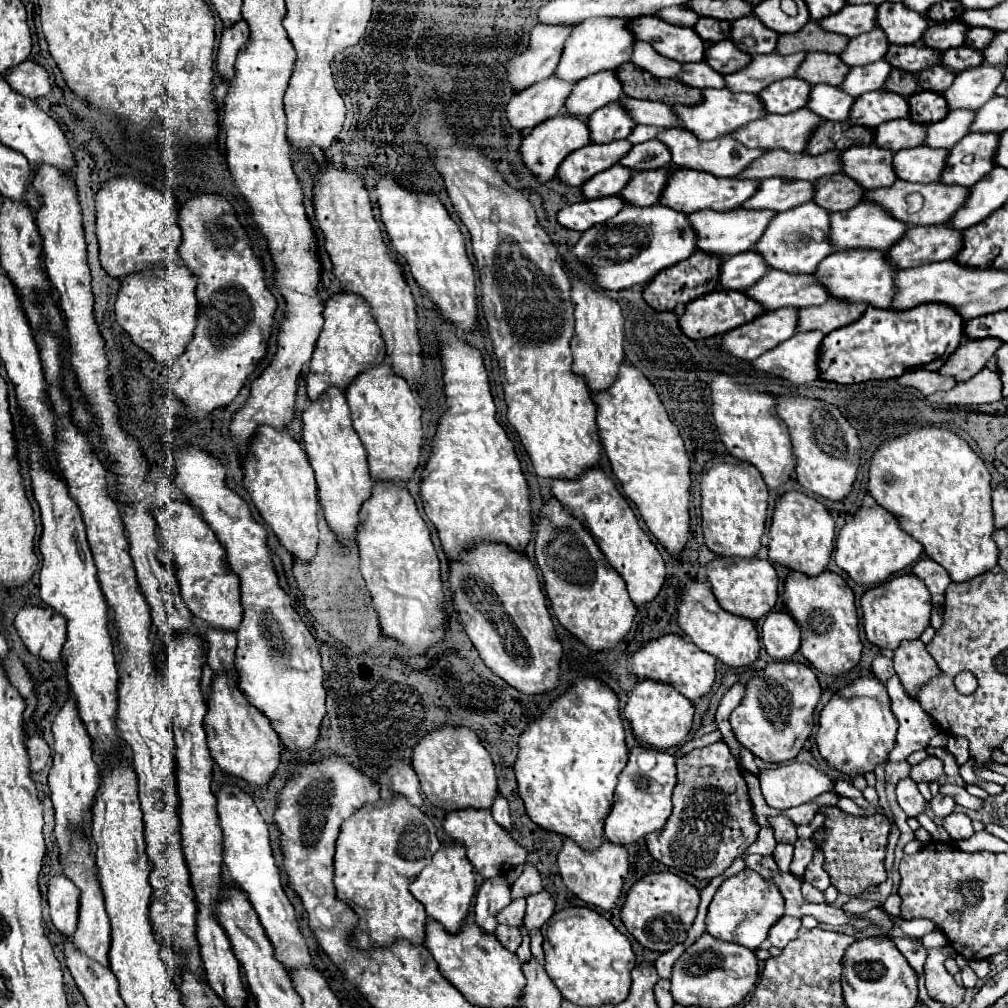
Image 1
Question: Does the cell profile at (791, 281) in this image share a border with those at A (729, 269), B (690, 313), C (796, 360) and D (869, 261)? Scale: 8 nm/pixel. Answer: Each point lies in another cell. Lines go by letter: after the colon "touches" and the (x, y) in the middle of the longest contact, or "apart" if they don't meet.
A: touches (757, 280)
B: touches (754, 299)
C: apart
D: touches (821, 285)

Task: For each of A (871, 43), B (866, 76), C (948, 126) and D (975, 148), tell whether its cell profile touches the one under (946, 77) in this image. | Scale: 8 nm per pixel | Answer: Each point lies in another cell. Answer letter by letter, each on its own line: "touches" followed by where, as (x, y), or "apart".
A: apart
B: apart
C: apart
D: apart

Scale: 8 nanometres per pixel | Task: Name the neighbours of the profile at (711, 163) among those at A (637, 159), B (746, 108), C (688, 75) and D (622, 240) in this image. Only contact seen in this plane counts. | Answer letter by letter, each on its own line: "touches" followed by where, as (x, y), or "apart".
A: touches (667, 147)
B: touches (699, 138)
C: apart
D: apart

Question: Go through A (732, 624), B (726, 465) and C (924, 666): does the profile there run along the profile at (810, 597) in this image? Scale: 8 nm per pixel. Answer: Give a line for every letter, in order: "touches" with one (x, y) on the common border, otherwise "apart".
A: apart
B: apart
C: apart

